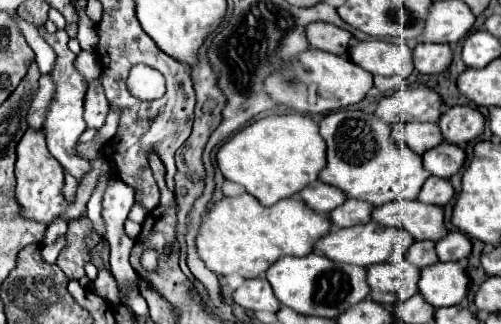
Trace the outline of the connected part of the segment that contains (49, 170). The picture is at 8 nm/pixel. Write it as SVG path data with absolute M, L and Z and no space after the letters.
M26 130L26 134L22 136L22 140L18 142L18 162L16 162L16 198L20 202L22 214L24 218L32 218L36 222L44 222L50 224L56 216L64 216L66 220L73 220L86 212L86 205L91 194L96 187L99 178L102 175L109 175L109 165L102 158L96 158L91 161L92 170L84 176L79 182L76 200L73 203L66 202L62 196L62 188L64 188L64 168L60 166L60 162L48 152L46 148L46 140L44 140L44 132L42 130Z

